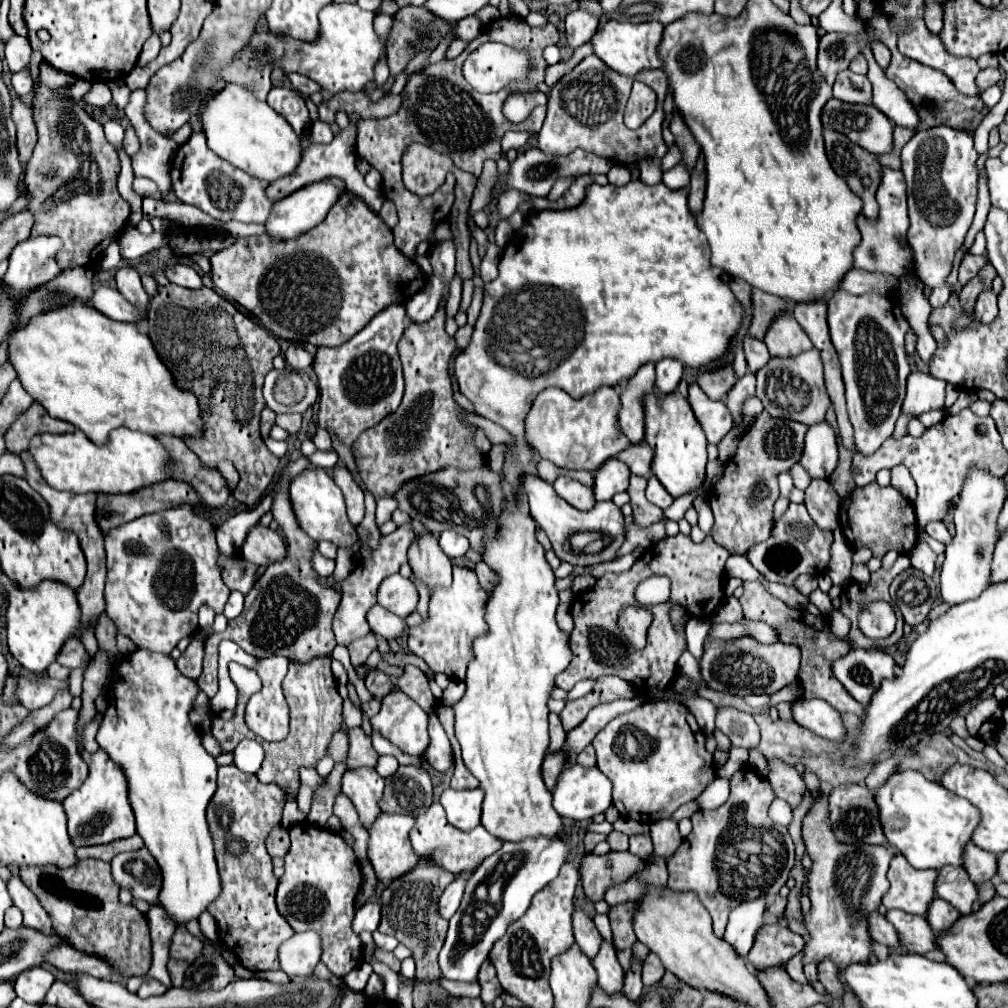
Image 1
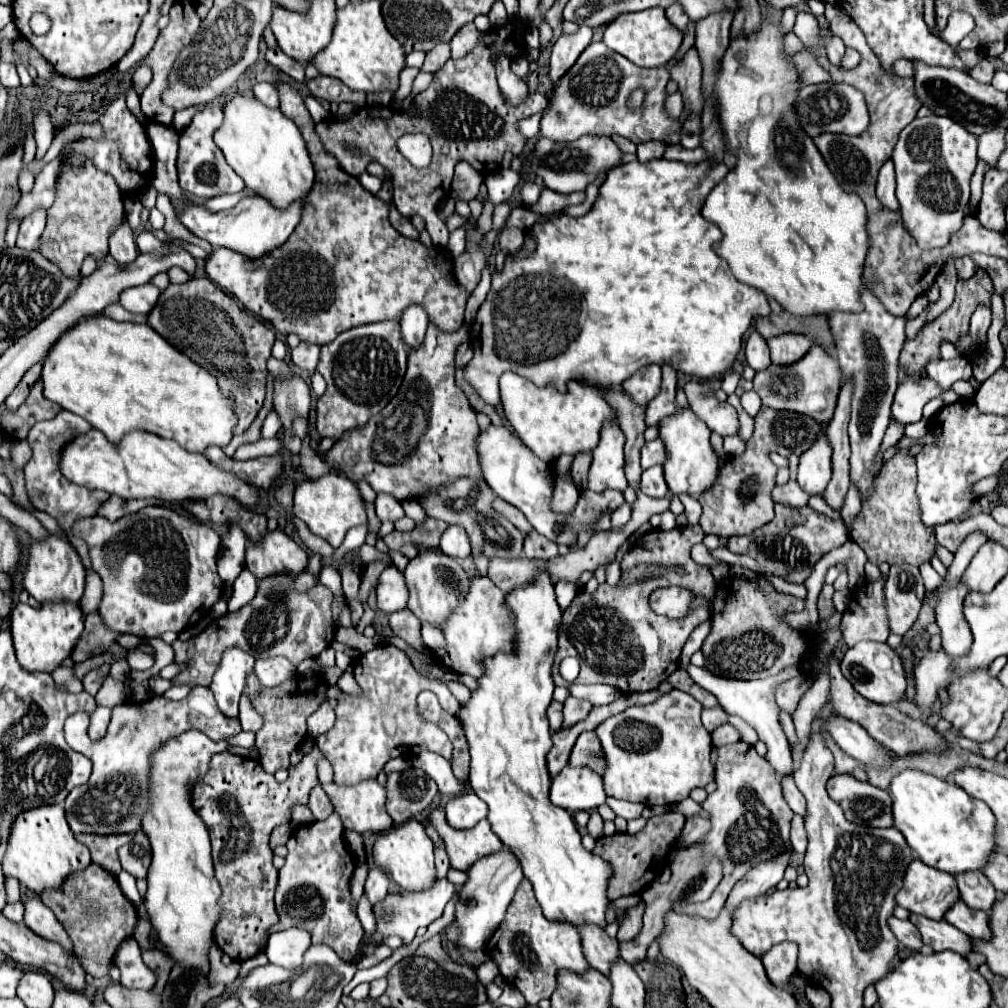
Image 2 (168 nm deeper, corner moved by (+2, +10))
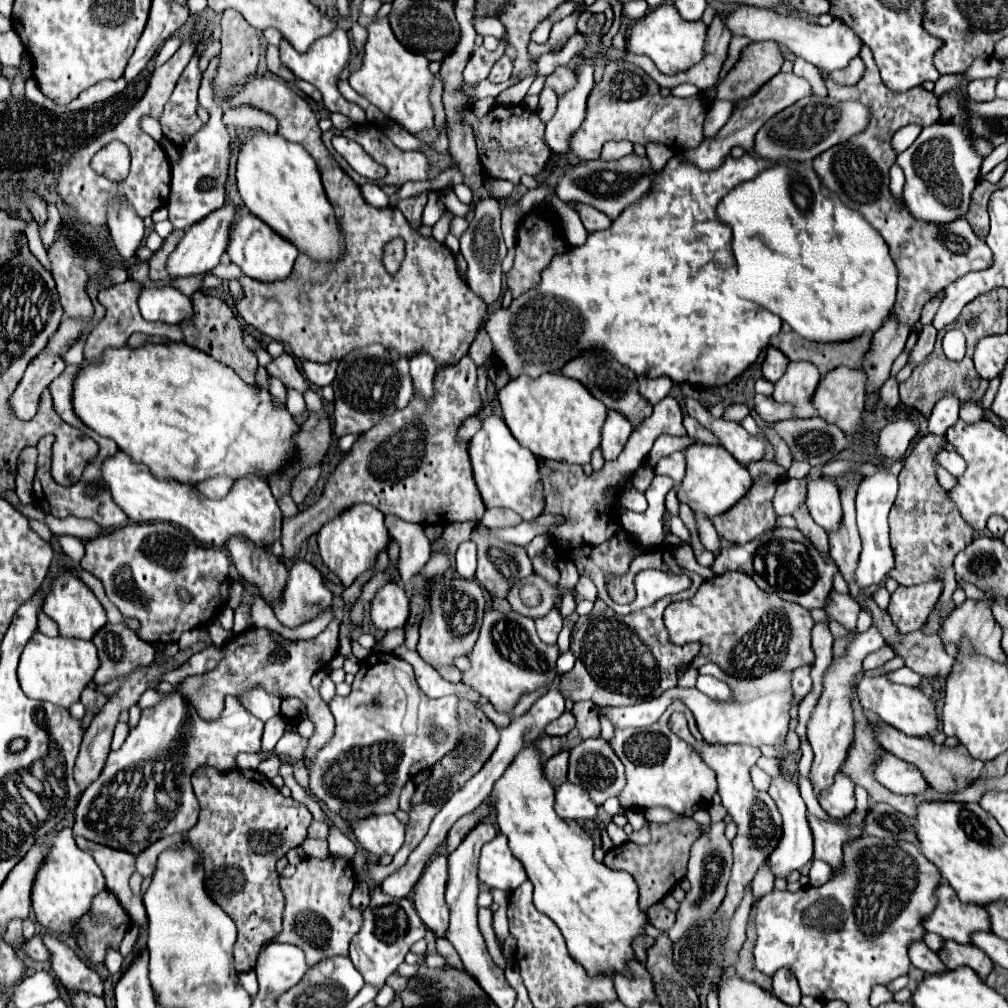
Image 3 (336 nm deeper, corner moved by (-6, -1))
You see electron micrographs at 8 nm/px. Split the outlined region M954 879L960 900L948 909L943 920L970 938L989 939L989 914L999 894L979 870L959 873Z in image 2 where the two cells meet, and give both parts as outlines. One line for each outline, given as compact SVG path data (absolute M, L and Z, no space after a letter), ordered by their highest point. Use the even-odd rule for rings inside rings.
M981 871L959 873L954 879L960 892L960 900L970 909L991 912L999 894Z
M959 900L948 909L943 920L962 931L970 938L989 939L989 912L977 909L970 909L964 901Z

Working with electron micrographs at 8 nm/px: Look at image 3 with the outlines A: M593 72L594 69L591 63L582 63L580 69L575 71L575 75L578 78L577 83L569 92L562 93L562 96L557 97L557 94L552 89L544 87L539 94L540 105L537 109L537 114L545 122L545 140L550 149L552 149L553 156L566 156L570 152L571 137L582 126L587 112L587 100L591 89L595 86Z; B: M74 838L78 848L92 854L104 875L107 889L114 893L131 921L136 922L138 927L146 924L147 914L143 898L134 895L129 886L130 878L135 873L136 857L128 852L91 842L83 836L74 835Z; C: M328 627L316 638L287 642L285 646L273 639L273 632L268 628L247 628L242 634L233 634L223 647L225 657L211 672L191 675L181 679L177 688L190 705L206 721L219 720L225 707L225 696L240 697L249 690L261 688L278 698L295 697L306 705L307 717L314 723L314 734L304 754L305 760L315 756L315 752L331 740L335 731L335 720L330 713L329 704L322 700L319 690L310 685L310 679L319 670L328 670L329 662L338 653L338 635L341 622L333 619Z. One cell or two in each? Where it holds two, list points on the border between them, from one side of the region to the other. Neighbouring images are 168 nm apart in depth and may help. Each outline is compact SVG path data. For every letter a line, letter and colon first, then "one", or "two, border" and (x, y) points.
A: two, border (558, 97), (556, 108), (547, 123)
B: one
C: one

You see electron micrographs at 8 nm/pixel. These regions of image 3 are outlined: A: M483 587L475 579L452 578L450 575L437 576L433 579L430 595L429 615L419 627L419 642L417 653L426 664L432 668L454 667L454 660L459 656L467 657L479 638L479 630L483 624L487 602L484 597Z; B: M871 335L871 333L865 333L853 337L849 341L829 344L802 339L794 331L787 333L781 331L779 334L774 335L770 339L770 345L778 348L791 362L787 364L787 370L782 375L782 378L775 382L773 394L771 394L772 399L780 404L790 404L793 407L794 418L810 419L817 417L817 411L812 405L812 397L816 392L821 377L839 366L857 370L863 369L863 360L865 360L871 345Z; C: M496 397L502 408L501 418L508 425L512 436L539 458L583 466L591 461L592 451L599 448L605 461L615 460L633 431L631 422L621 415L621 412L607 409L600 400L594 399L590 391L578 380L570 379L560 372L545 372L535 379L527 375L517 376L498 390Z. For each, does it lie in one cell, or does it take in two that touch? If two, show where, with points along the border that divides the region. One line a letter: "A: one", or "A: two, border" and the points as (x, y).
A: one
B: two, border (791, 361), (805, 360), (810, 362), (821, 376)
C: two, border (608, 409), (600, 430), (599, 447)

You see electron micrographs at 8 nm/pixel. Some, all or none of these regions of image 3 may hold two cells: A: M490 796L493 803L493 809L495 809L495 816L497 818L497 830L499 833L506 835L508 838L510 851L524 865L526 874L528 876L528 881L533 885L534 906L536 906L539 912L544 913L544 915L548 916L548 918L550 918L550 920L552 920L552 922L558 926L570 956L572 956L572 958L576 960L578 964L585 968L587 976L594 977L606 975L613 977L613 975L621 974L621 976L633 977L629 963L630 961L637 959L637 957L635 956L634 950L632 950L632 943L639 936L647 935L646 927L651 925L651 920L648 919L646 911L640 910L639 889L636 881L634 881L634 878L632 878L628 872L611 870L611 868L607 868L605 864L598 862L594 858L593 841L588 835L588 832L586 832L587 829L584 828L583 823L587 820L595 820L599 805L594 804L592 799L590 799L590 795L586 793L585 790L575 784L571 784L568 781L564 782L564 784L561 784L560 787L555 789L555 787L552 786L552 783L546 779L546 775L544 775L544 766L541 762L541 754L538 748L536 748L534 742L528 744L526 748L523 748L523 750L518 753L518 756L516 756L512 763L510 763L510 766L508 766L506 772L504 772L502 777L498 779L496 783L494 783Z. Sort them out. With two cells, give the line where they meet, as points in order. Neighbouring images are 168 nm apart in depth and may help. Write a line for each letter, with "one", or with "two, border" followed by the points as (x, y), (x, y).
A: two, border (555, 789), (553, 809), (561, 817), (574, 819), (582, 824)

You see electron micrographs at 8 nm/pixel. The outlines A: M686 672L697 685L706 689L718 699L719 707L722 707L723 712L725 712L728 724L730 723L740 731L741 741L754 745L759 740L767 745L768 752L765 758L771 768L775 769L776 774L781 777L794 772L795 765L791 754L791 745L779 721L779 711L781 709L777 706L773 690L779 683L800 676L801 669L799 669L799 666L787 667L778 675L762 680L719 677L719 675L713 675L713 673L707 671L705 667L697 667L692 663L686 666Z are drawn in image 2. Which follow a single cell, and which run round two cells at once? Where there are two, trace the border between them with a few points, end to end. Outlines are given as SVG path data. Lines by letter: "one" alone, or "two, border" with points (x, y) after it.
A: two, border (726, 715), (732, 713), (740, 716), (754, 729), (759, 739)

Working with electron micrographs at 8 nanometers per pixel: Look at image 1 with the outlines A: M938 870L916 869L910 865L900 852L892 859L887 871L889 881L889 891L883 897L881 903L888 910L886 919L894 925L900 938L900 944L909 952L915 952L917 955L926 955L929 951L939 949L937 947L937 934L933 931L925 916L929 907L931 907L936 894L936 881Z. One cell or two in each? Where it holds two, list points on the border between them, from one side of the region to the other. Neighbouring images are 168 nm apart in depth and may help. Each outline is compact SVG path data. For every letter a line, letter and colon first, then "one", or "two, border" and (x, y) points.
A: two, border (888, 910), (900, 909), (908, 913), (920, 914), (924, 917)

